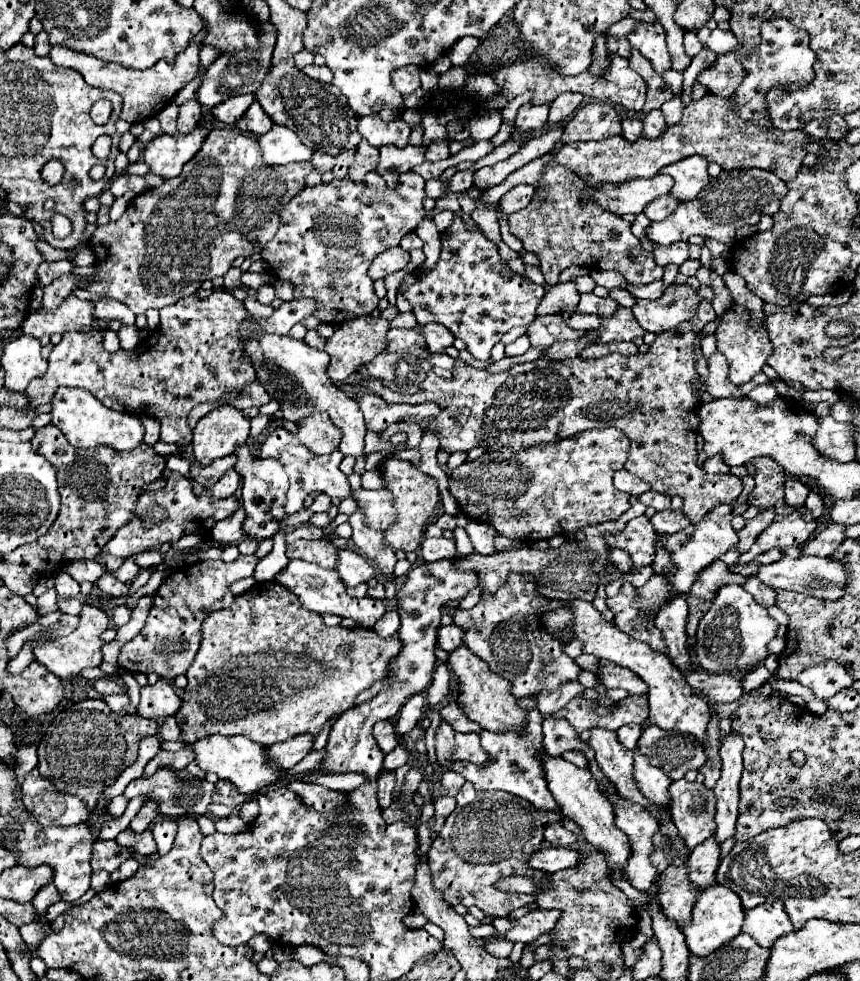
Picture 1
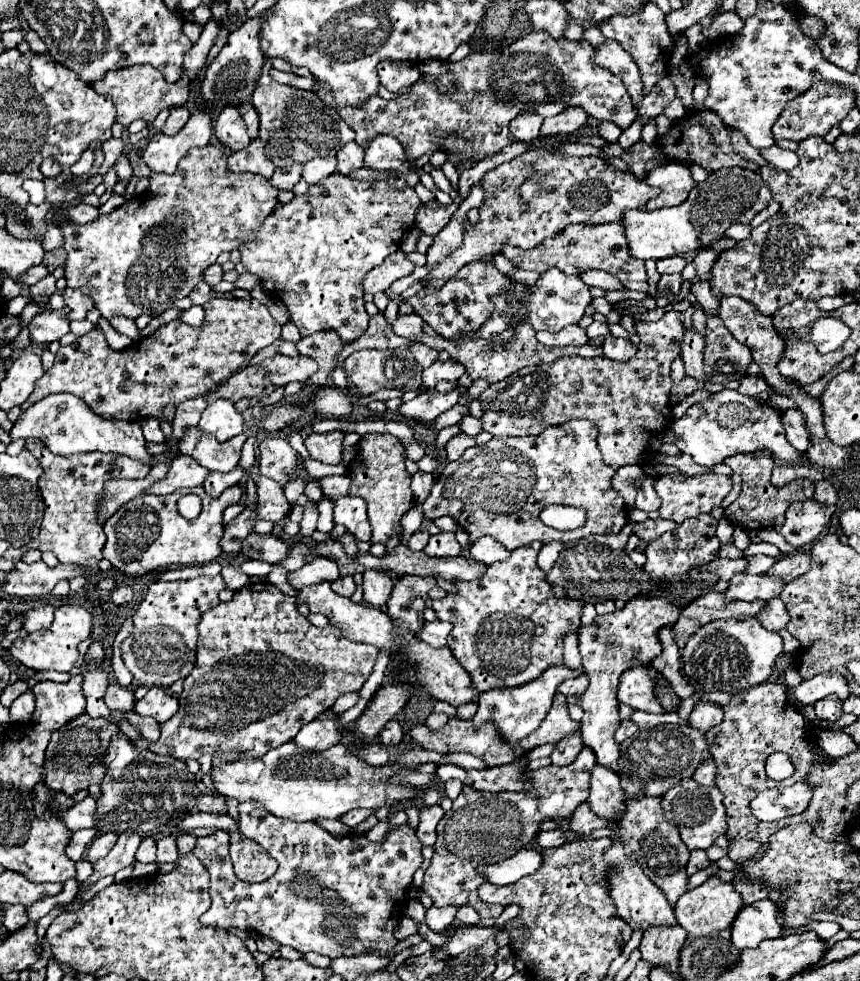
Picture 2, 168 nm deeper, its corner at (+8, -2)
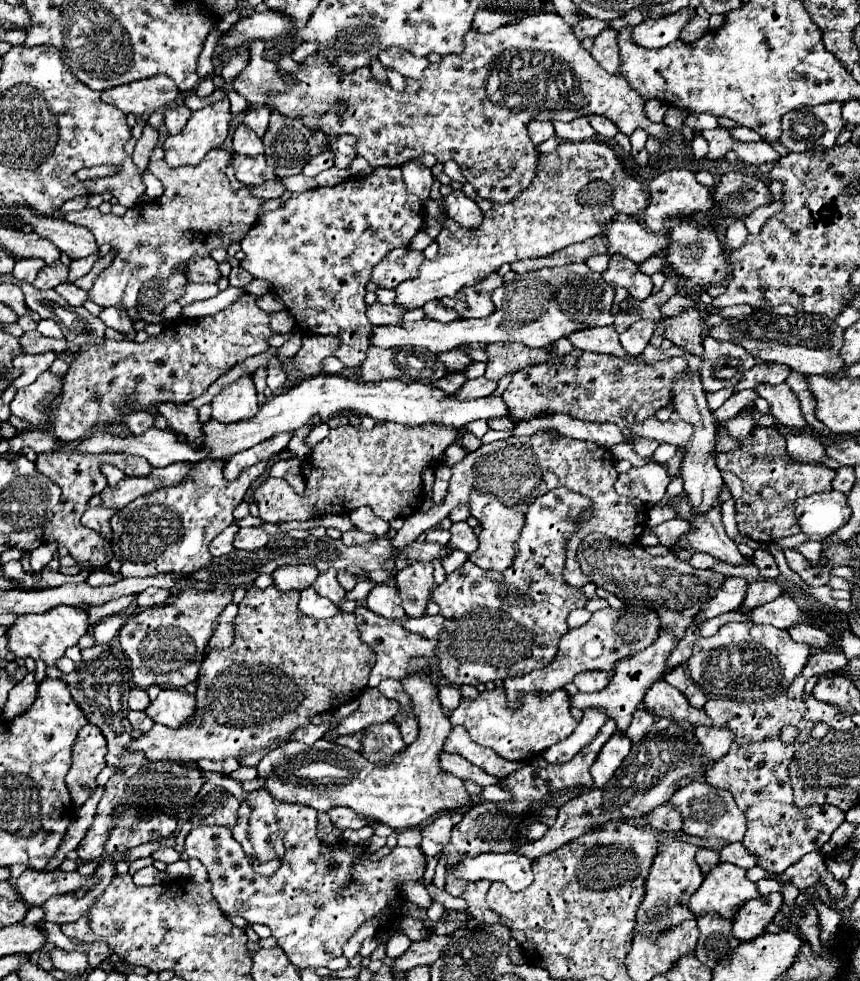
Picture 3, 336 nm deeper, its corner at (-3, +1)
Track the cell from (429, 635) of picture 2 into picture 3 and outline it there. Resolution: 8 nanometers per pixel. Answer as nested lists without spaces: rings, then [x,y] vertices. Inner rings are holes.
[[[437,614],[437,616],[421,616],[421,618],[405,618],[403,626],[409,632],[421,634],[425,638],[437,638],[445,628],[445,618],[441,614]]]

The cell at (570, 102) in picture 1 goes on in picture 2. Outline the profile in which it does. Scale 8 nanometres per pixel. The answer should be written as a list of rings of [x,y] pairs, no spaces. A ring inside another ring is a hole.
[[[570,107],[556,117],[544,119],[540,131],[542,135],[572,135],[586,123],[586,119],[588,115],[580,107]]]

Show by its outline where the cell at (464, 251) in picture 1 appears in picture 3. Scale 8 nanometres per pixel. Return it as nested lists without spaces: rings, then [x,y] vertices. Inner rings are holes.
[[[491,272],[487,280],[463,288],[455,298],[441,300],[441,304],[455,310],[459,318],[485,318],[495,310],[491,302],[491,292],[497,286],[503,286],[503,278],[499,272]]]

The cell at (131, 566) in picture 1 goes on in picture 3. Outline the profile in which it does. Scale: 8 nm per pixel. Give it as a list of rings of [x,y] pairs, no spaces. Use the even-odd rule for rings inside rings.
[[[99,570],[99,572],[91,572],[89,578],[87,578],[87,584],[89,586],[103,586],[103,584],[115,584],[117,578],[115,574],[107,572],[107,570]]]

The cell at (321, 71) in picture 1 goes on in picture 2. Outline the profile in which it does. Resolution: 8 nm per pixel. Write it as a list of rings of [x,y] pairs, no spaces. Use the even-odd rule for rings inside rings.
[[[272,71],[270,73],[272,79],[276,79],[276,83],[282,83],[282,85],[290,85],[294,89],[312,89],[312,81],[314,77],[308,75],[308,77],[298,77],[294,73],[282,73],[282,71]]]

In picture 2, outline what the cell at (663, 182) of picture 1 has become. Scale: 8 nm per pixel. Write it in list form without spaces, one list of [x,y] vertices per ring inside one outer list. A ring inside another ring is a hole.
[[[530,149],[528,153],[488,171],[480,179],[480,185],[484,189],[484,201],[478,207],[478,223],[472,225],[468,221],[464,225],[462,245],[430,269],[424,285],[440,289],[458,269],[472,261],[498,255],[504,245],[534,249],[544,239],[564,231],[566,225],[620,221],[624,211],[644,209],[644,205],[658,195],[656,187],[606,165],[600,157],[568,157],[556,149]],[[534,173],[542,173],[544,181],[540,191],[536,191],[536,195],[526,203],[520,199],[520,183],[530,179]]]

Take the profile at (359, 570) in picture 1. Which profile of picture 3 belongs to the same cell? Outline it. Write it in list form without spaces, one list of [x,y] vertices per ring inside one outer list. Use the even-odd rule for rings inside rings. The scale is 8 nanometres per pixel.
[[[297,564],[297,566],[281,566],[273,572],[275,578],[275,586],[279,590],[305,590],[309,586],[313,586],[313,582],[317,580],[319,570],[311,568],[311,564]]]

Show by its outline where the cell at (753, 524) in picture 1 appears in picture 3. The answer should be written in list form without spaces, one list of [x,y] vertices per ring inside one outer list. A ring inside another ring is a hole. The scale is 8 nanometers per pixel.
[[[695,552],[695,554],[691,556],[691,564],[697,566],[697,568],[711,568],[711,566],[715,566],[715,564],[723,564],[723,560],[715,558],[715,556],[707,554],[707,552]]]

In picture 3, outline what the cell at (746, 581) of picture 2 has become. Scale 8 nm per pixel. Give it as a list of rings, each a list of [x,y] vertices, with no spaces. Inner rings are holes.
[[[727,578],[723,582],[723,588],[719,588],[713,600],[707,602],[707,608],[703,608],[699,616],[703,616],[703,620],[709,620],[713,616],[737,610],[745,600],[747,588],[749,588],[749,582],[745,578]]]

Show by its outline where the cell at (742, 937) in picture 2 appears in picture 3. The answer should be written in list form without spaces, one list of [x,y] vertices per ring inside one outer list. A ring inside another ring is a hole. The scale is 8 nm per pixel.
[[[781,894],[761,896],[757,900],[749,900],[747,904],[743,904],[743,908],[739,908],[733,920],[735,938],[741,942],[747,942],[765,934],[765,928],[777,916],[777,912],[781,910],[781,904],[783,904]]]

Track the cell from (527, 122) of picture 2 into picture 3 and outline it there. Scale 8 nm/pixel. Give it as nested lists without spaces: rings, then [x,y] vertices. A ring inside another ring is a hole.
[[[531,120],[527,124],[527,130],[529,130],[529,138],[531,138],[533,144],[545,142],[547,138],[551,138],[555,134],[555,128],[553,128],[551,120]]]

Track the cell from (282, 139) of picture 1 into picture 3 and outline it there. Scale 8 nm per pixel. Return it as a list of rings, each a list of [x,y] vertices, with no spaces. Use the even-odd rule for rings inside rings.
[[[235,154],[233,168],[235,168],[235,176],[241,184],[263,184],[263,182],[275,178],[275,168],[267,164],[265,154],[257,154],[257,156]]]

